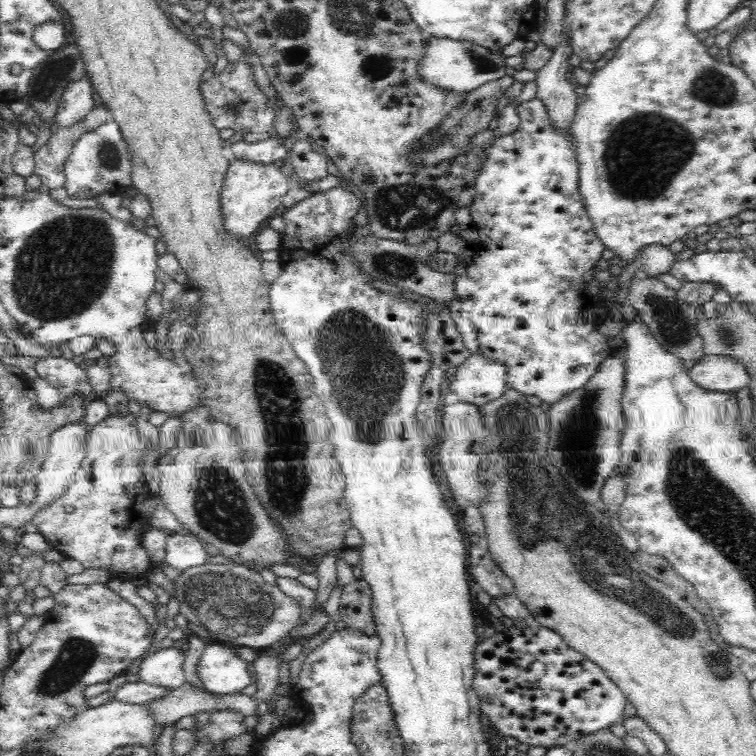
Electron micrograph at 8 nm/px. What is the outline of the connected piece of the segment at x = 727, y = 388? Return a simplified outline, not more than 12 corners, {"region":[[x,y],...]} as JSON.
{"region":[[704,355],[688,370],[712,392],[740,392],[751,384],[744,364]]}

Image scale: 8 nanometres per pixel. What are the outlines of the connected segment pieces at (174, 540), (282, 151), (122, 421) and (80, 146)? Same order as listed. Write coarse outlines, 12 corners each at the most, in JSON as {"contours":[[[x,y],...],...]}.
{"contours":[[[176,533],[167,539],[165,561],[183,571],[210,563],[196,536]],[[284,138],[246,144],[238,141],[229,157],[274,163],[289,158]],[[136,415],[91,425],[31,522],[63,559],[137,585],[152,512]],[[117,122],[85,132],[64,172],[68,196],[123,194],[132,155]]]}

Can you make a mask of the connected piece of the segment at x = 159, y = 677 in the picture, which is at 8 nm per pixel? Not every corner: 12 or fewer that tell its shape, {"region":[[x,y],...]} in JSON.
{"region":[[177,643],[139,665],[144,683],[177,689],[185,651]]}

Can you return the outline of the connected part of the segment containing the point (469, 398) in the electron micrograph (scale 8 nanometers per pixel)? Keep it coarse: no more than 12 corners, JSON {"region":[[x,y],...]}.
{"region":[[480,353],[462,362],[445,391],[476,406],[508,389],[503,361]]}

